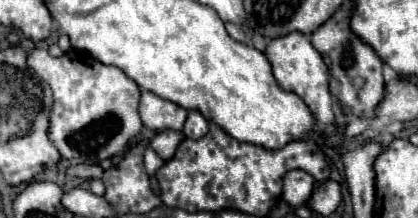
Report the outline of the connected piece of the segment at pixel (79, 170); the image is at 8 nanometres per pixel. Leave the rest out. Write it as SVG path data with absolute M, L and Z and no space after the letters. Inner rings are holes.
M74 165L66 173L68 175L78 175L82 179L100 179L104 175L104 169L100 165Z

